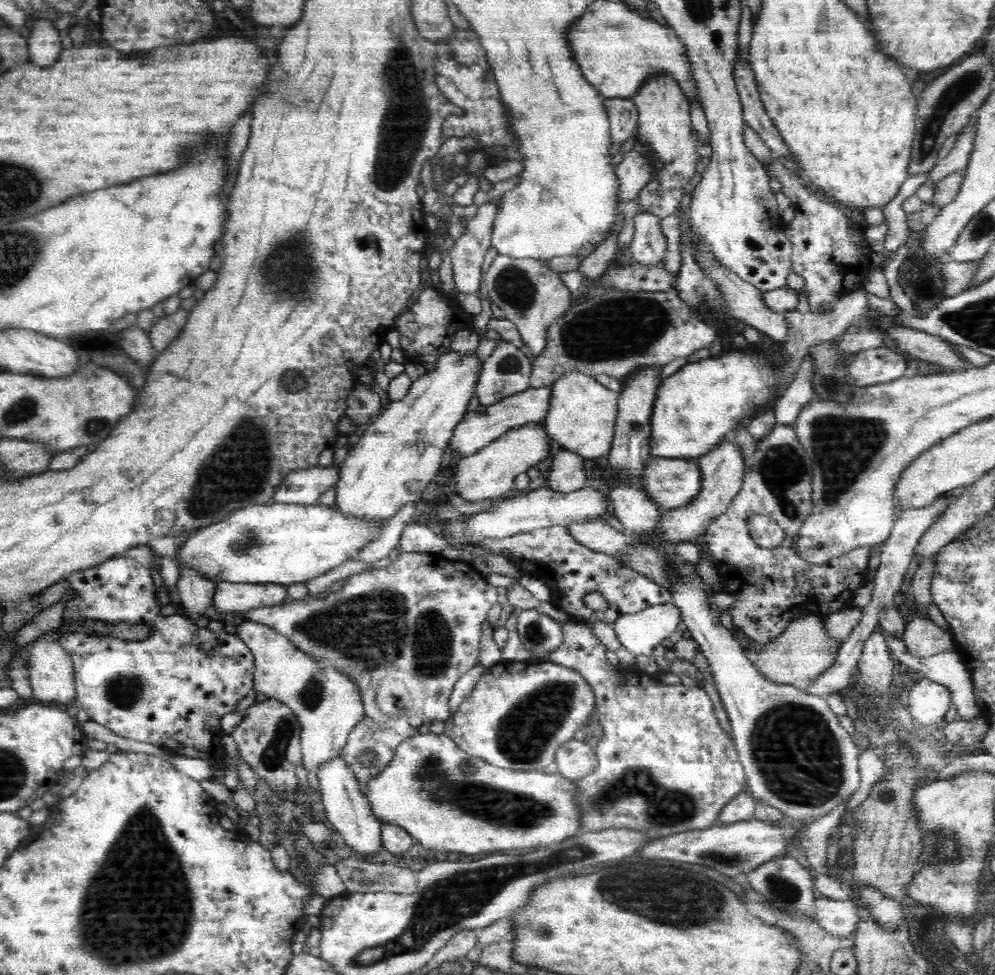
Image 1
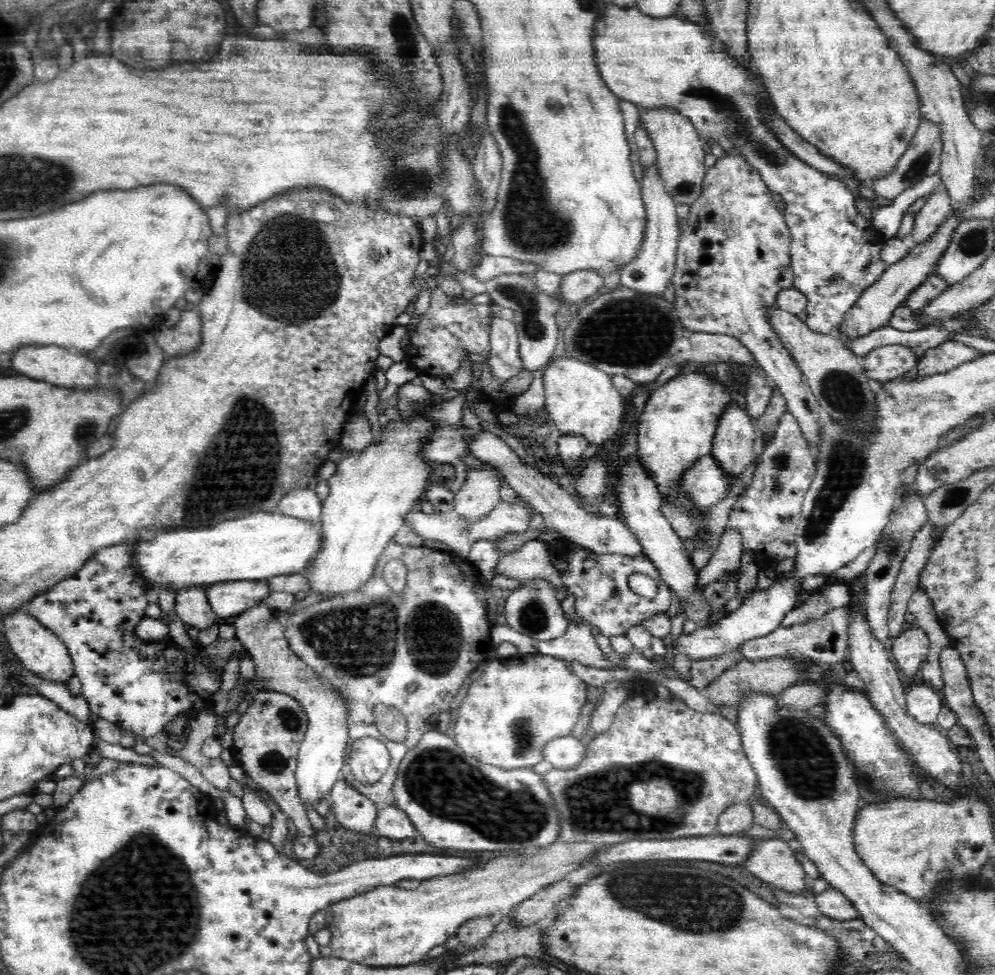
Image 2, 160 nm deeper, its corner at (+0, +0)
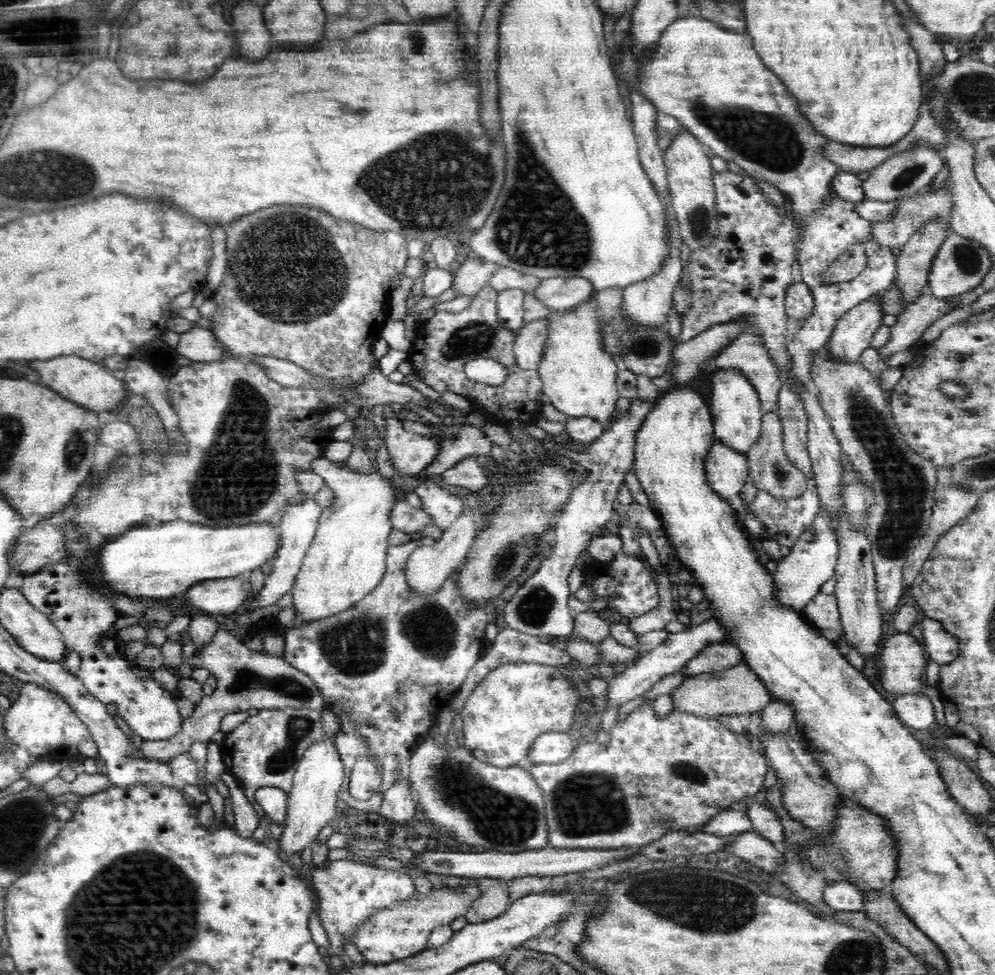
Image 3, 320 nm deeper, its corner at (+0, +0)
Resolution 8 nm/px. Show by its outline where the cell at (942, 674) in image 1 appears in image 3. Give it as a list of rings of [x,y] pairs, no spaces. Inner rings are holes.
[[[925,617],[919,620],[922,625],[923,642],[928,660],[934,660],[940,666],[952,662],[959,653],[958,639],[942,626],[941,622]]]

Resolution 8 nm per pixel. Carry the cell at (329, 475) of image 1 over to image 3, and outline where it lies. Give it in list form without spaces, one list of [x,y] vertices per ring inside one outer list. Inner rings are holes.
[[[305,499],[285,509],[279,526],[281,528],[280,550],[278,550],[277,559],[274,560],[274,568],[270,574],[265,575],[265,583],[251,600],[248,611],[252,610],[254,612],[258,608],[276,604],[284,594],[288,594],[292,590],[296,575],[299,574],[302,567],[306,551],[315,537],[322,510],[323,507],[318,505],[314,499]]]

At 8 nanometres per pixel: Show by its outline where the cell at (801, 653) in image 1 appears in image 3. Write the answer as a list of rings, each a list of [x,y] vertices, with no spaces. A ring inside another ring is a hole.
[[[744,662],[721,671],[700,673],[688,678],[669,695],[674,703],[674,710],[715,719],[726,715],[752,718],[773,700],[757,673]]]

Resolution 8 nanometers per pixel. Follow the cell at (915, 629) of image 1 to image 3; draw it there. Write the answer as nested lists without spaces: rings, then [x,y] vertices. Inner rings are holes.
[[[896,633],[884,642],[884,648],[880,650],[880,656],[876,659],[876,672],[870,674],[876,685],[891,698],[902,694],[918,694],[930,697],[934,704],[936,722],[945,726],[944,706],[941,698],[934,686],[928,686],[922,683],[922,674],[927,667],[928,656],[925,647],[920,645],[920,641],[910,635],[910,633]]]

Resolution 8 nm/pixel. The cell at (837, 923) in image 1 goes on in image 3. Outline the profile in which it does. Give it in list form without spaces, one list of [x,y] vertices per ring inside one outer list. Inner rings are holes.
[[[849,881],[827,885],[822,898],[829,911],[862,912],[862,893],[858,892],[858,885]]]

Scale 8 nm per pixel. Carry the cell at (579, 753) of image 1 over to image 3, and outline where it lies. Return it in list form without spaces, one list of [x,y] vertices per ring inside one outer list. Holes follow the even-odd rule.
[[[547,732],[533,742],[527,757],[536,764],[560,762],[571,755],[575,746],[571,733]]]

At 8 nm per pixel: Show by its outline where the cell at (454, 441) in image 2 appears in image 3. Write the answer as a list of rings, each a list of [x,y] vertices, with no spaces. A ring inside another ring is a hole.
[[[389,419],[386,421],[387,432],[385,442],[392,467],[398,474],[414,476],[426,470],[430,462],[436,458],[442,446],[442,436],[424,437],[404,430],[401,421]]]

